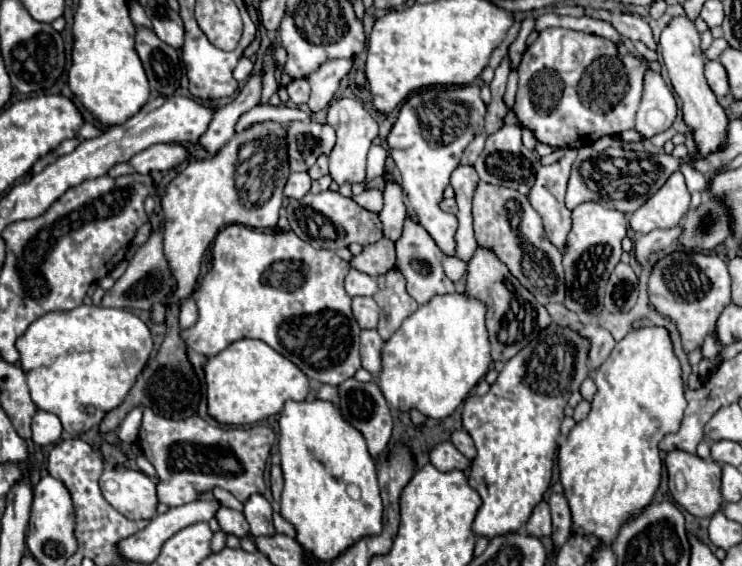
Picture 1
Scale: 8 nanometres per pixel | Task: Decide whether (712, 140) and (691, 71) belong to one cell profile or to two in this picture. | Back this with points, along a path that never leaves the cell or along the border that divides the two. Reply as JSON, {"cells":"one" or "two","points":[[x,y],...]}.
{"cells":"one","points":[[703,106]]}

